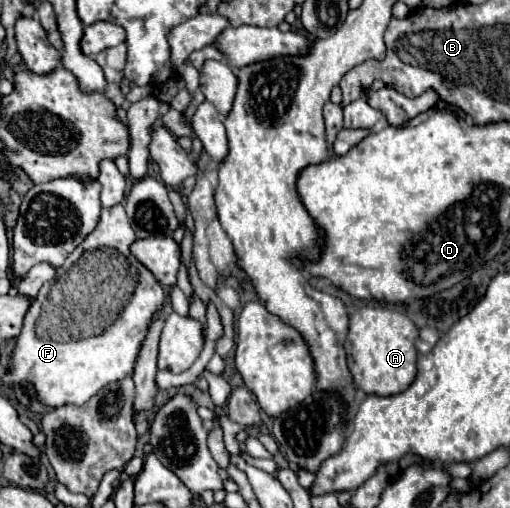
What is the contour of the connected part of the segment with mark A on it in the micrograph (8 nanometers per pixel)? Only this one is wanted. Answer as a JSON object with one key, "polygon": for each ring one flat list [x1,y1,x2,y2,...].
{"polygon":[[362,307,350,315,346,355,356,385,368,395,398,395,416,377,416,325,398,311,386,307]]}

